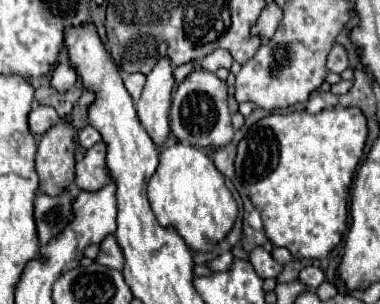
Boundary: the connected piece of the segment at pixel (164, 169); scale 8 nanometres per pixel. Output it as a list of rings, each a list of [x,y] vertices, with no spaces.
[[[179,142],[159,152],[159,166],[149,180],[147,196],[159,224],[175,226],[191,250],[207,252],[215,248],[237,218],[237,202],[211,158],[201,148]]]

